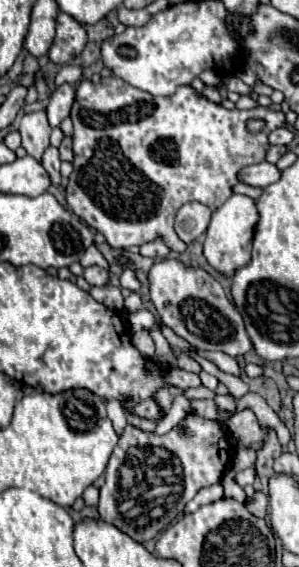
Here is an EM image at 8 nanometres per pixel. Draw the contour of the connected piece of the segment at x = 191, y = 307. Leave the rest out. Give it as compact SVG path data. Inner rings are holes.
M164 259L152 265L148 281L150 299L158 309L160 321L178 337L188 341L194 349L222 351L232 357L246 355L254 349L240 311L234 307L234 303L228 301L222 285L204 269L184 267L176 259Z

